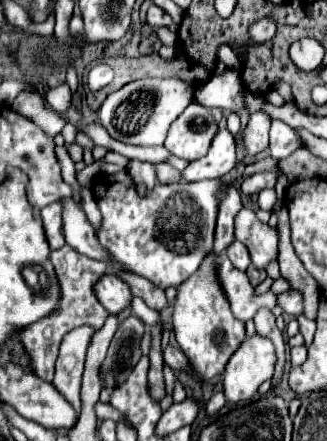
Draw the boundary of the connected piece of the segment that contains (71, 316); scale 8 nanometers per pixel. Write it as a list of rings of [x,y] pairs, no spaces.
[[[64,244],[60,250],[54,250],[50,254],[50,262],[54,266],[54,272],[56,272],[56,278],[60,284],[58,308],[52,314],[44,316],[42,320],[20,328],[16,334],[20,338],[24,350],[26,350],[26,356],[30,358],[32,372],[46,382],[52,382],[54,362],[56,362],[58,346],[60,346],[60,340],[64,338],[64,334],[68,334],[70,330],[74,330],[78,326],[92,326],[94,330],[100,330],[108,318],[106,308],[102,308],[102,304],[94,296],[94,284],[98,282],[100,276],[104,276],[108,272],[106,262],[92,260],[92,258],[76,252],[68,244]]]

